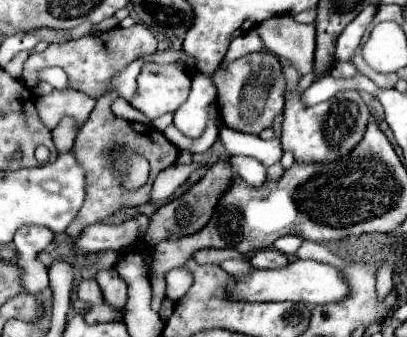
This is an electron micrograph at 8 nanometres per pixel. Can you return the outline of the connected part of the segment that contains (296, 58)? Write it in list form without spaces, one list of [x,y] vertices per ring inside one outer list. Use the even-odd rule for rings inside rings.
[[[281,16],[269,18],[257,30],[269,52],[297,68],[303,76],[313,72],[315,24],[299,24],[291,16]]]

